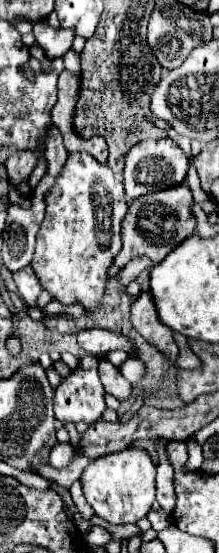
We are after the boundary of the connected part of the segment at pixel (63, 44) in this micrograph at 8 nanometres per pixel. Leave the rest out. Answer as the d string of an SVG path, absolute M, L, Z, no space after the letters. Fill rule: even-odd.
M39 21L33 27L33 35L35 35L39 47L45 51L45 57L49 61L63 57L71 49L71 43L75 39L75 35L71 35L71 31L53 29L53 27L49 27L47 21Z

